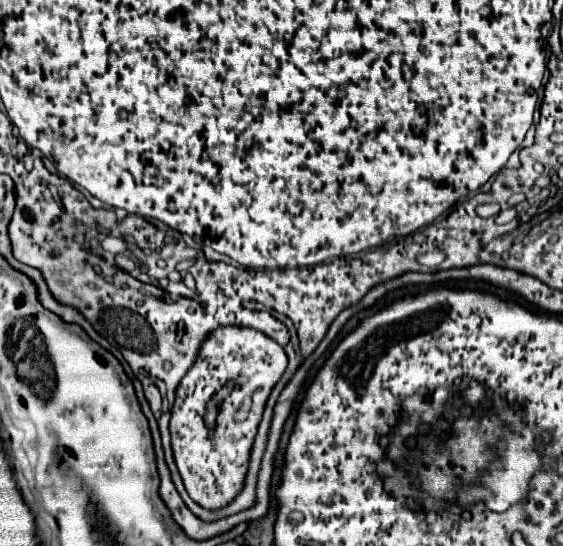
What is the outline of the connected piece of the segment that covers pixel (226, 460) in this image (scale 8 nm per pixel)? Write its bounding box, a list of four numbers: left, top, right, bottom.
[170,327,286,509]

